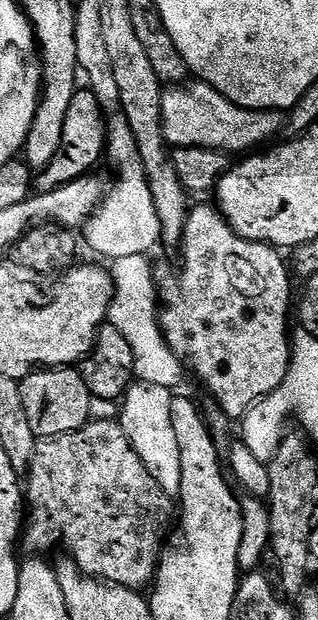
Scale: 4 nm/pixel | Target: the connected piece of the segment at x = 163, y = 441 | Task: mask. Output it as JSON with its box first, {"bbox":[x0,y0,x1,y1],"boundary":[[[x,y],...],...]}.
{"bbox":[119,382,175,493],"boundary":[[[134,382],[123,397],[119,408],[119,423],[127,434],[135,454],[147,466],[147,470],[163,486],[163,490],[172,493],[175,488],[175,441],[171,426],[171,402],[174,393],[163,386],[151,386]]]}

